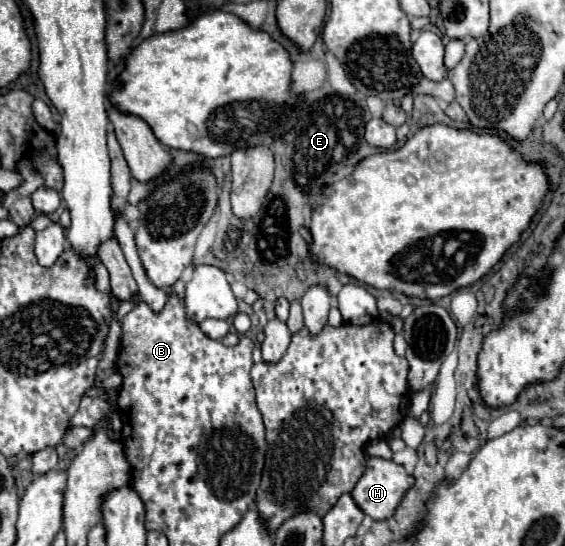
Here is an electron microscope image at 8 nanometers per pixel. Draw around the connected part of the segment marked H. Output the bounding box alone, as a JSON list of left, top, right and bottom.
[351,457,413,519]

